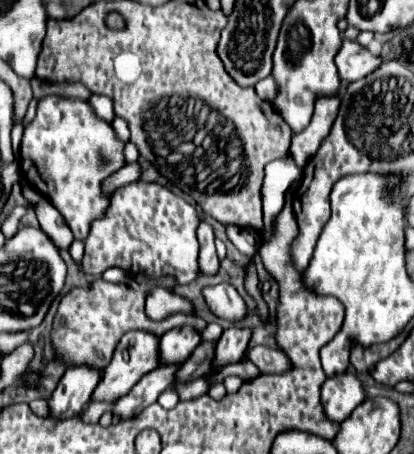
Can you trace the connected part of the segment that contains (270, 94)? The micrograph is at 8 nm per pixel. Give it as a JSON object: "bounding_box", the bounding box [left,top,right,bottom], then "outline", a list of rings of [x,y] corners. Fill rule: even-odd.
{"bounding_box":[256,76,278,100],"outline":[[[268,76],[266,80],[260,80],[258,84],[256,84],[256,92],[258,92],[258,96],[260,98],[264,98],[264,100],[274,100],[276,98],[276,92],[278,92],[278,88],[276,88],[276,80],[272,78],[272,76]]]}

